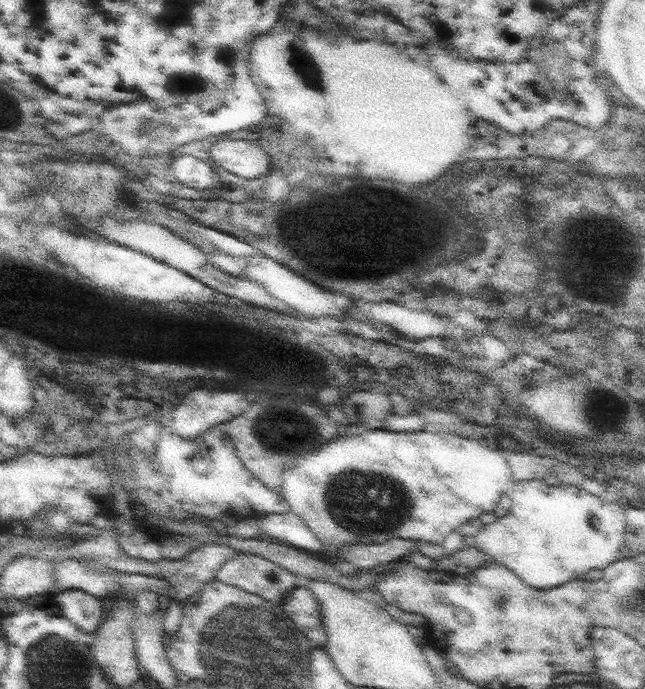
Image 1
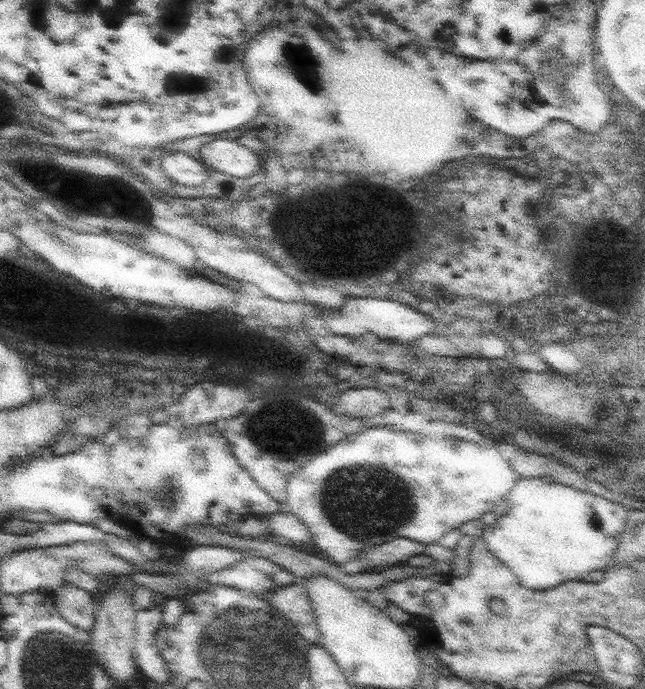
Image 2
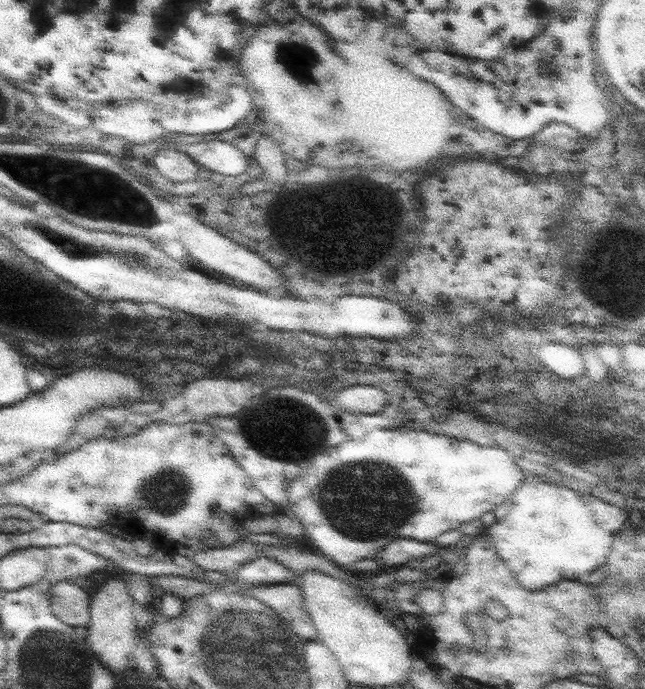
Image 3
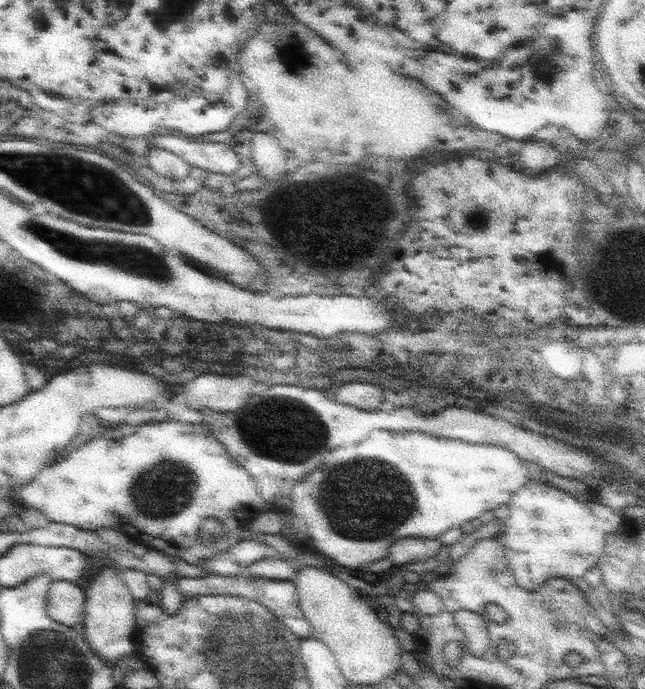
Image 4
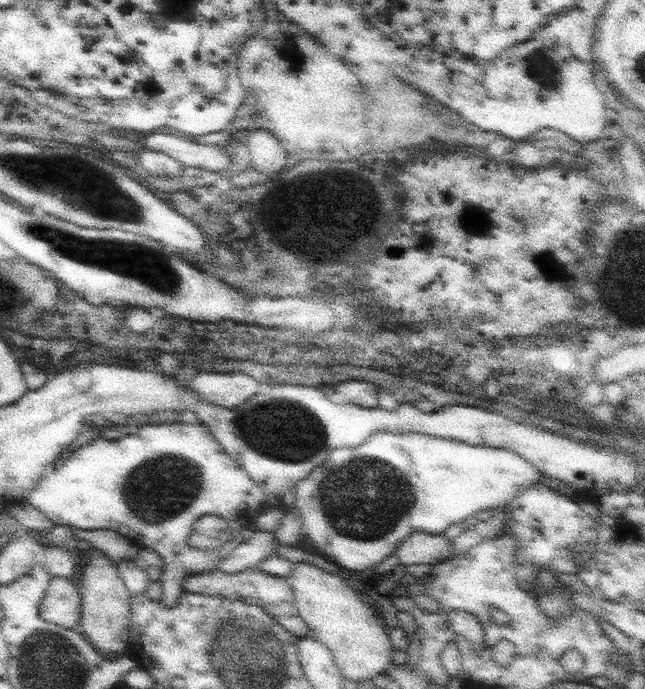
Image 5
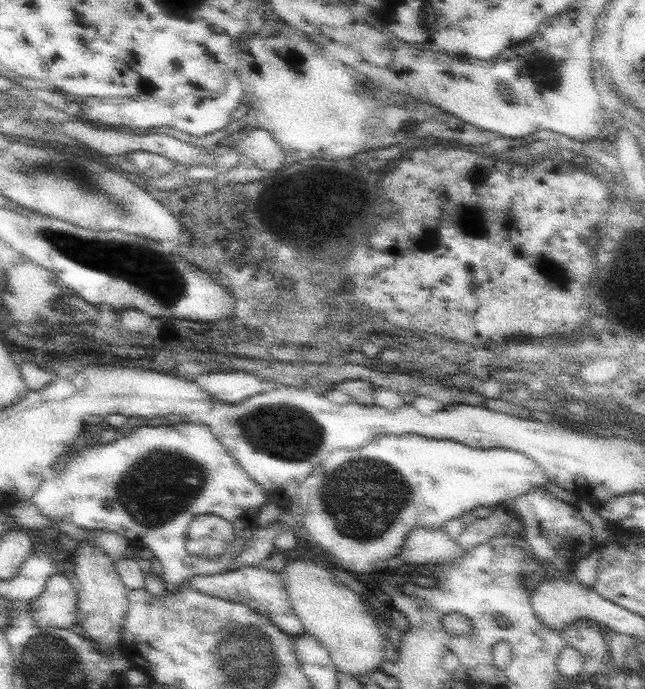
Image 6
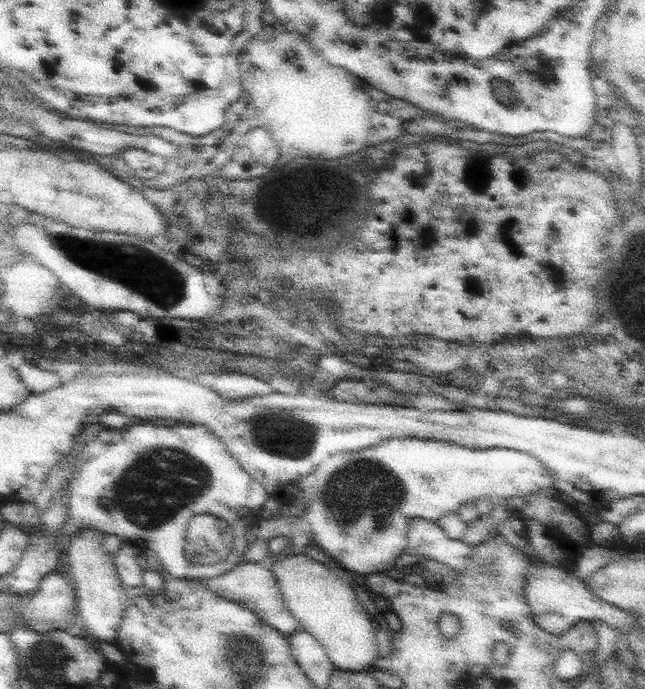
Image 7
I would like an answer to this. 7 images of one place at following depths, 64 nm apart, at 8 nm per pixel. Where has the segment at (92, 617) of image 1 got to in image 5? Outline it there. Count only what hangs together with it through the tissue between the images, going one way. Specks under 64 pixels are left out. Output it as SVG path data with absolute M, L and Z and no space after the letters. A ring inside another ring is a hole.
M53 578L41 602L39 614L45 622L53 622L63 628L73 628L81 622L81 592L75 580Z

